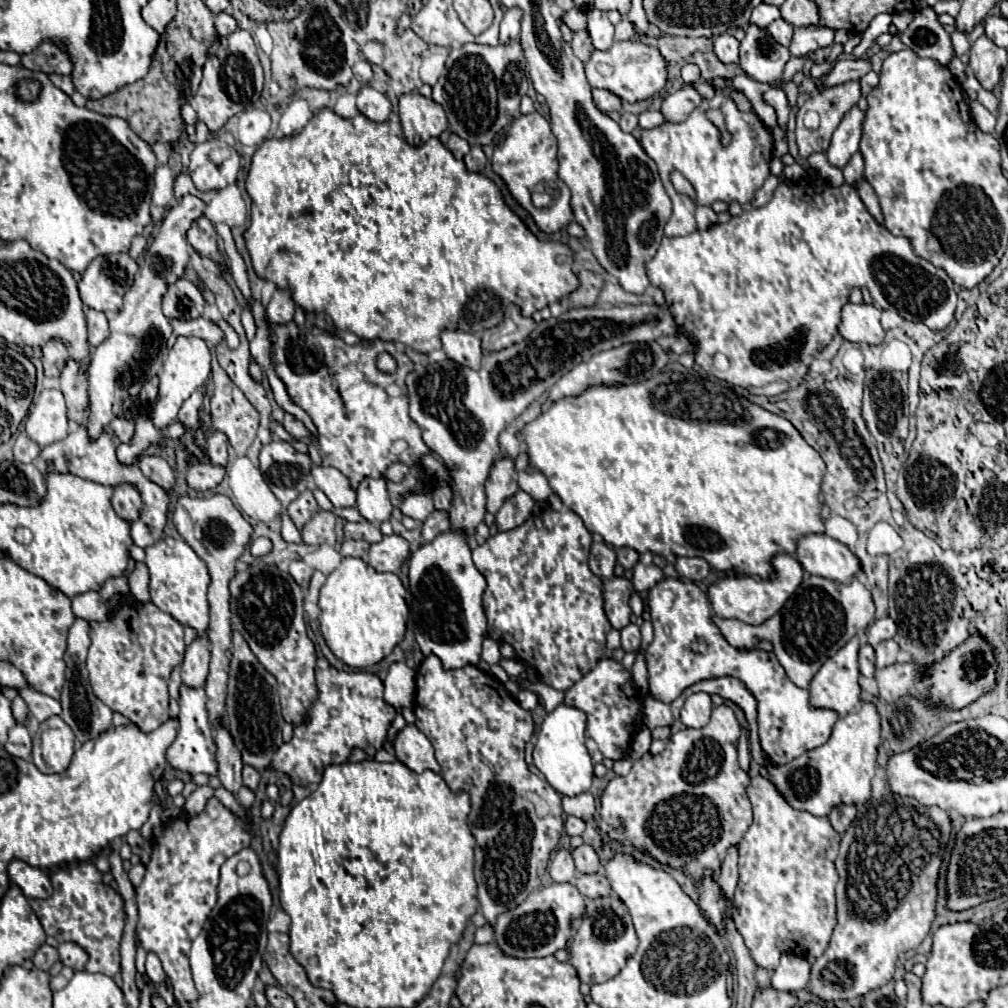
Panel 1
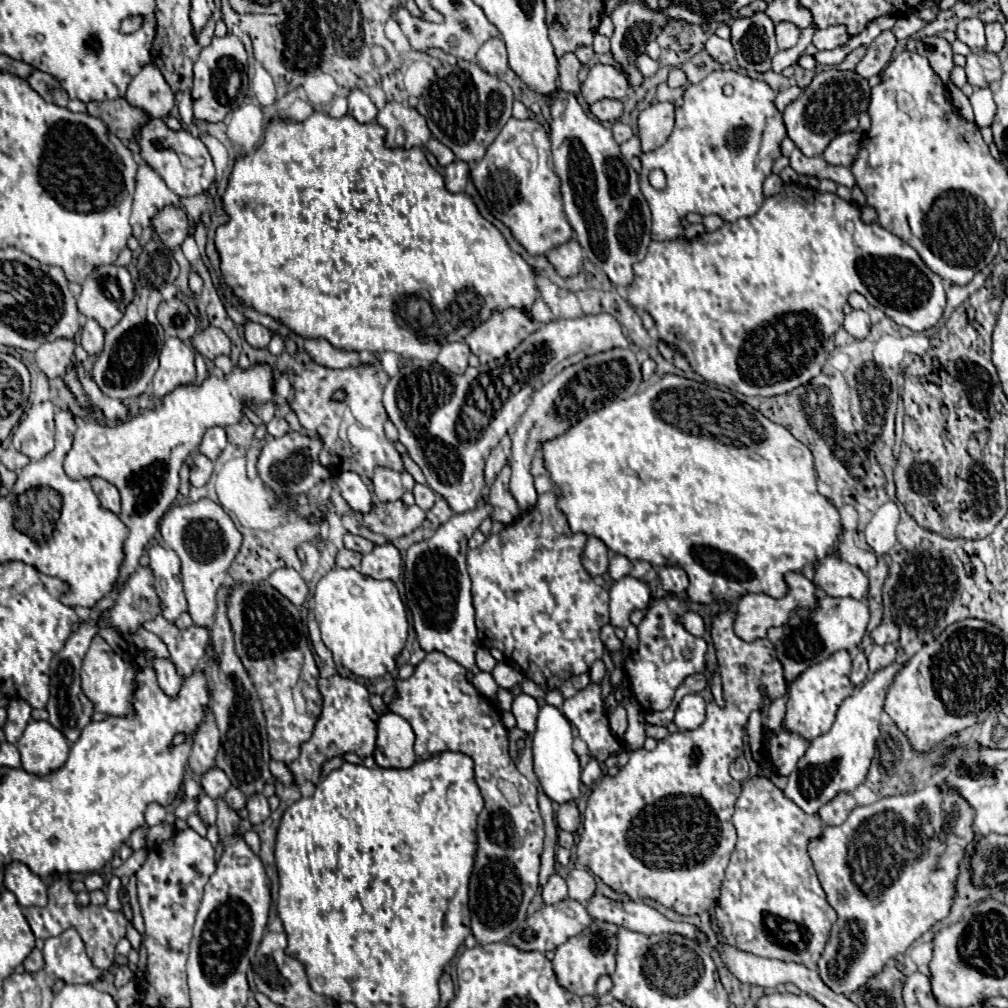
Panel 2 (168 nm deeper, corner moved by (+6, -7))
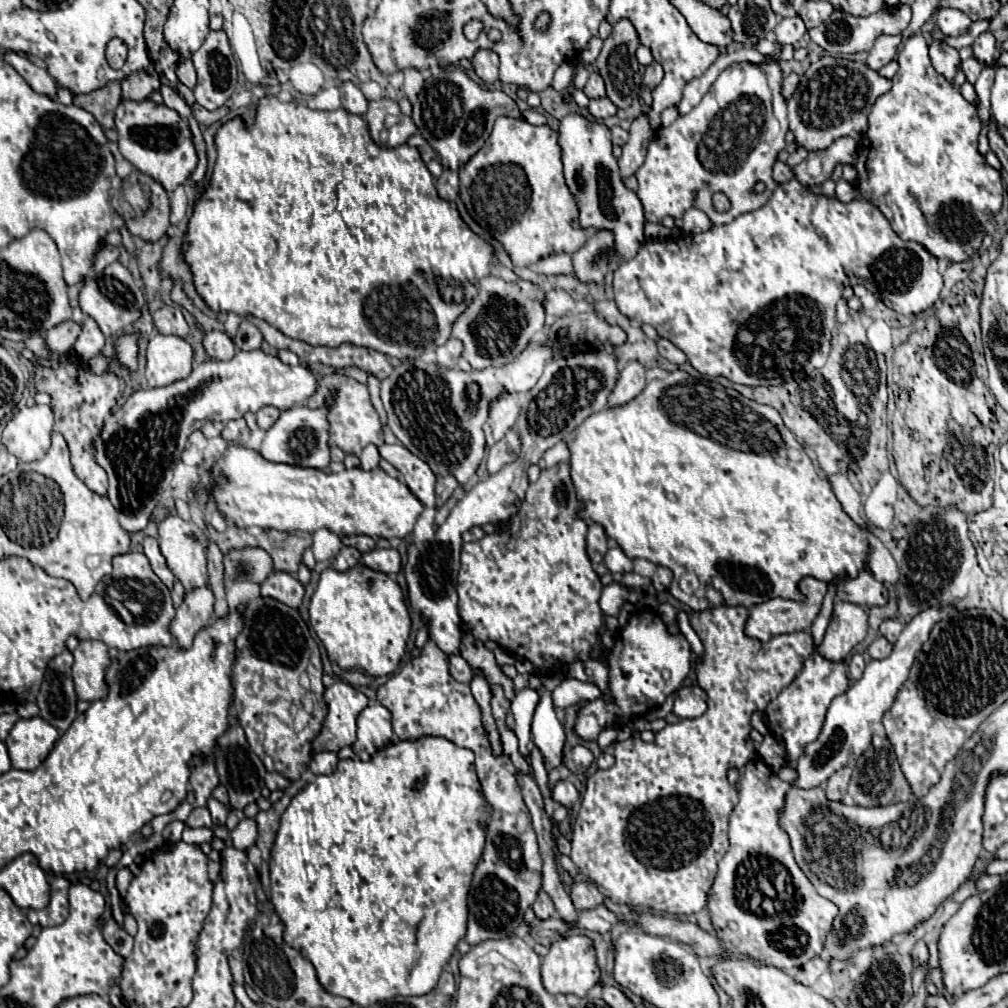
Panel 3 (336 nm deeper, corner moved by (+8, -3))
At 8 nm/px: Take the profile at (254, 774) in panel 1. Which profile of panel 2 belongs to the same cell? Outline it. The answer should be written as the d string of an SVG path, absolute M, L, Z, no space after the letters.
M230 788L230 790L226 792L224 800L226 800L226 804L228 804L230 808L234 808L236 812L246 806L246 798L244 798L244 794L242 794L238 788Z

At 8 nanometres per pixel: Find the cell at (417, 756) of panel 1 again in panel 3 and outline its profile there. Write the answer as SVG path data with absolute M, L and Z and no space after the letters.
M370 704L358 716L358 740L352 746L360 760L370 760L378 748L386 748L386 744L396 742L392 732L392 716L388 708L382 704Z

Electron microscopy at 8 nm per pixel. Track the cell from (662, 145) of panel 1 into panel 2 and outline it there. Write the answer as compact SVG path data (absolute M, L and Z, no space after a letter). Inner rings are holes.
M716 70L712 72L710 76L706 76L700 84L690 84L684 92L684 104L682 108L676 110L676 124L674 124L674 130L670 134L670 138L666 140L664 146L660 146L656 152L648 152L648 154L640 154L640 160L642 160L642 174L640 174L640 190L644 194L644 198L648 200L650 204L650 210L652 210L652 240L674 240L682 234L682 218L690 212L696 212L696 214L702 214L702 216L708 216L708 214L718 214L724 222L736 222L738 218L742 216L752 216L760 210L762 202L764 202L764 194L762 194L762 184L764 180L772 174L772 164L774 160L778 160L782 156L780 152L780 144L782 140L786 138L786 126L782 122L782 112L774 106L774 98L776 98L776 92L764 82L764 80L756 80L756 78L750 78L746 74L740 74L740 72L734 72L734 70ZM654 168L660 168L664 174L666 174L666 188L664 190L656 190L650 186L648 182L648 172L654 170Z

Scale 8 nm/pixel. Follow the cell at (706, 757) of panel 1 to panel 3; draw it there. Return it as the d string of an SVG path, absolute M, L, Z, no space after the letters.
M716 606L716 608L708 608L704 612L694 612L690 618L690 626L696 630L696 634L700 636L704 650L706 650L706 658L696 662L696 674L698 674L698 686L702 690L706 690L708 694L708 710L694 720L680 720L676 724L668 724L664 730L660 730L654 738L654 742L642 742L640 738L628 738L624 742L616 742L614 744L614 766L608 770L598 770L594 776L588 778L586 784L586 792L582 796L582 806L574 824L574 836L572 836L572 852L570 858L572 862L580 868L580 872L584 876L588 876L588 880L592 880L594 884L602 886L606 890L606 894L610 896L612 902L620 904L620 906L634 906L634 908L652 908L656 912L668 912L668 914L696 914L706 906L706 892L712 886L712 880L716 876L718 870L718 862L720 858L728 852L728 816L732 812L732 808L738 804L738 790L736 786L732 786L726 778L730 768L742 768L750 756L754 754L754 742L750 740L750 716L756 710L766 710L766 704L770 700L774 700L774 696L778 696L778 692L782 692L782 688L786 688L794 676L800 672L802 662L806 660L806 656L810 656L814 652L814 642L812 636L806 632L794 632L794 634L784 634L784 636L772 636L768 642L760 642L754 638L748 638L744 634L744 624L748 618L748 610L738 606L738 608L730 608L730 606Z

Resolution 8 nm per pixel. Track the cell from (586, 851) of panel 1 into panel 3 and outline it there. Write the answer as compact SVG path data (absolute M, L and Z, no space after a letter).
M580 880L580 882L572 884L570 898L572 898L576 910L590 910L590 908L602 904L602 900L604 900L604 896L598 892L596 884L586 882L586 880Z

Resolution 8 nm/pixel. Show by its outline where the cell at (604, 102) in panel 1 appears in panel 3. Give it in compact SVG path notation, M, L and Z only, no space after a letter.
M598 98L598 100L590 100L588 110L592 112L594 118L610 118L618 112L618 108L614 108L614 102L610 98Z

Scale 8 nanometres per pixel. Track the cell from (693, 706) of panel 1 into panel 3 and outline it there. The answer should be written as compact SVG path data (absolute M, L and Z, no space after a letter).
M682 686L676 692L674 714L678 718L698 718L706 712L706 692L700 686Z

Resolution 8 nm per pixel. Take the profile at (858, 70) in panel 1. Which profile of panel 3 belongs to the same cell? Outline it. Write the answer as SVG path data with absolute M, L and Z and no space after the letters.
M900 34L898 36L878 36L872 50L868 52L866 66L872 70L880 70L882 66L886 66L890 60L894 60L900 42L902 42Z

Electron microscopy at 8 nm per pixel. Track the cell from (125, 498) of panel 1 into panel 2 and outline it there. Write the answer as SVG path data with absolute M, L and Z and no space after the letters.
M98 476L90 478L90 484L92 484L92 490L98 494L102 506L104 506L106 510L114 512L114 514L120 514L120 494L118 494L116 486L110 484L110 482L104 480L104 478L98 478Z

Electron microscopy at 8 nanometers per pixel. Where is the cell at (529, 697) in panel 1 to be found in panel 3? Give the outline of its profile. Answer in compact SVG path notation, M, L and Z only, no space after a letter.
M524 688L524 690L516 692L516 698L512 700L512 714L514 714L514 720L516 720L514 732L516 732L518 742L520 742L520 752L524 756L530 754L526 746L530 742L530 722L532 722L532 714L536 710L538 700L540 700L540 696L532 688Z

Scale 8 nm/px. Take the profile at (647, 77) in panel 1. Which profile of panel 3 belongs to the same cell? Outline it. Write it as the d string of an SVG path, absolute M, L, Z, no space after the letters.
M594 70L594 72L590 74L590 78L588 78L588 82L586 82L586 86L584 86L584 94L586 94L588 98L604 98L604 96L606 96L604 80L602 80L602 76L598 76L596 70Z

